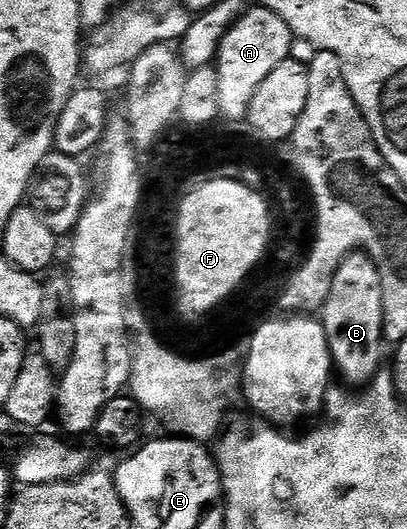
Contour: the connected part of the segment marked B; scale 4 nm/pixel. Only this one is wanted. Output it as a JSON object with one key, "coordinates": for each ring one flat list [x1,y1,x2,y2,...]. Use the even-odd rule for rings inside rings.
{"coordinates":[[364,252,348,254,339,264,329,285,329,295,319,311,319,321,327,332,327,344,336,373,353,388,373,381,382,369,383,284,379,268]]}

